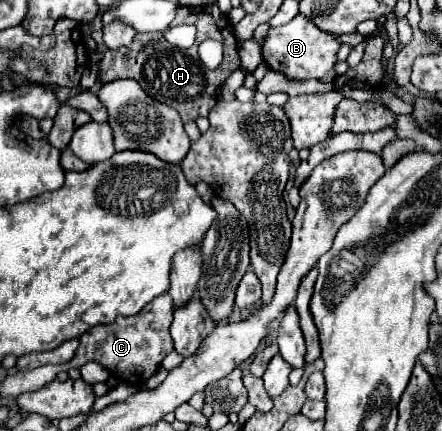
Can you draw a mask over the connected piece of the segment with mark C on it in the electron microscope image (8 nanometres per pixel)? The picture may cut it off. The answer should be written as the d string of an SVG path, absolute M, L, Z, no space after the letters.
M163 293L155 297L143 311L145 313L137 313L133 317L119 317L109 325L95 325L85 331L79 337L79 349L75 357L67 365L61 365L63 371L69 371L71 367L79 369L89 361L95 361L103 365L109 373L113 373L117 379L133 387L141 387L151 375L159 371L161 361L173 351L173 341L169 335L169 325L173 321L173 299L169 293Z

